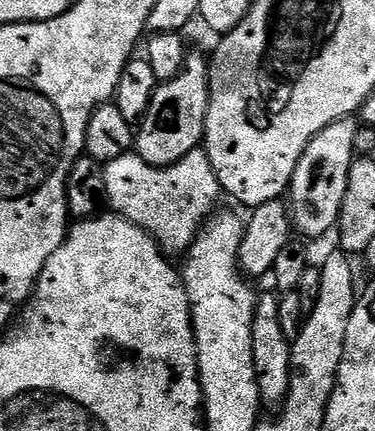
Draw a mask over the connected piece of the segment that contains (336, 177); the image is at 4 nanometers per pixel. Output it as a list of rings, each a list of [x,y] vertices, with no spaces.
[[[353,117],[336,119],[307,145],[303,157],[289,182],[287,206],[294,228],[309,239],[317,239],[338,226],[343,197],[347,193],[349,171],[355,158],[355,133],[359,126]]]

